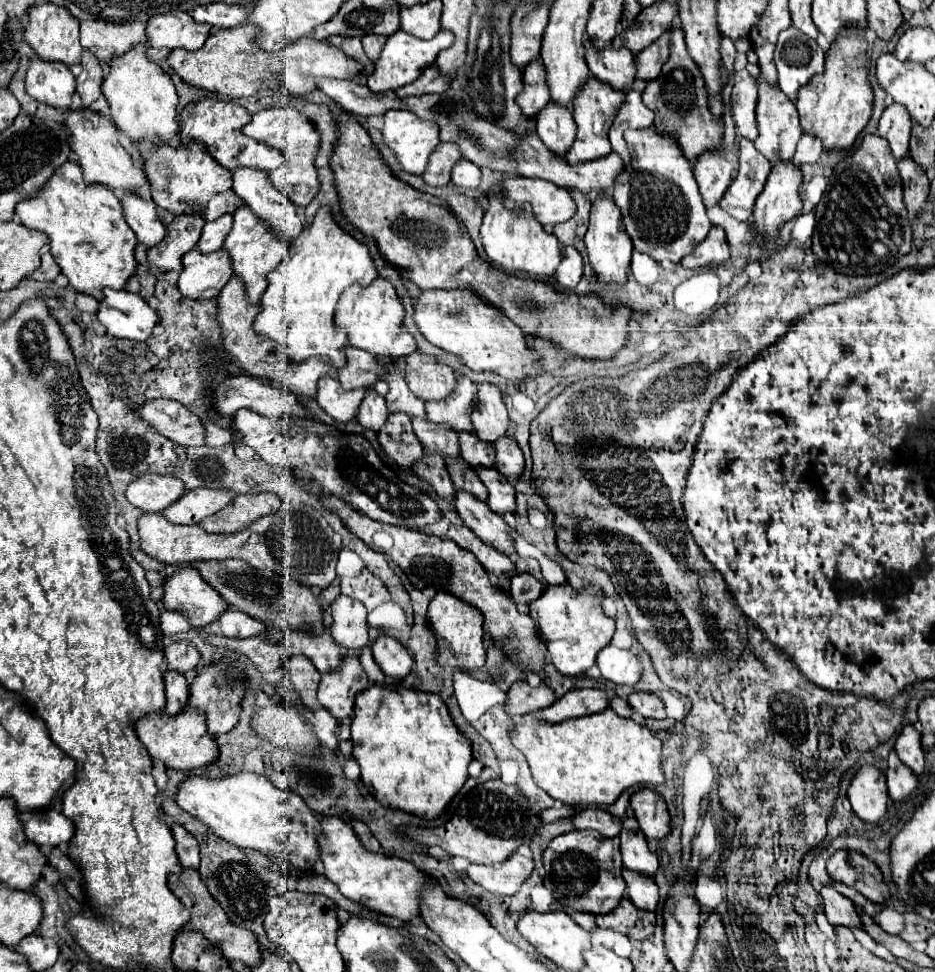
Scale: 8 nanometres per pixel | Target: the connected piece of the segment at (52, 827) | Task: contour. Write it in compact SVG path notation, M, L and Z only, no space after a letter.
M48 809L48 813L38 811L38 815L24 825L24 831L26 837L36 845L58 847L62 843L68 843L74 837L74 823L66 815Z

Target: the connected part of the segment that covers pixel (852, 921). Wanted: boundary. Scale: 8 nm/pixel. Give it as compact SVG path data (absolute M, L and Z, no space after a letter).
M822 887L820 889L822 895L822 907L824 913L828 917L828 921L836 927L836 925L844 925L844 927L862 927L860 925L860 917L854 911L854 903L844 897L842 893L838 893L834 887Z

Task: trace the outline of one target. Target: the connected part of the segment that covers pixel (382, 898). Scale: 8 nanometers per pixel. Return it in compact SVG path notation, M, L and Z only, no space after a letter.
M320 815L320 859L324 863L324 875L338 885L340 893L352 901L358 901L370 911L410 921L420 915L420 903L416 893L428 885L428 875L418 871L412 863L398 857L384 857L364 849L354 829L340 817Z

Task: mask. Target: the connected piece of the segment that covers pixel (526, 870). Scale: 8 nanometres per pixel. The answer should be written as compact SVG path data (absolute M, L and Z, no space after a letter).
M514 853L504 865L470 865L466 873L470 879L484 889L500 895L514 895L520 891L522 883L532 875L534 861L528 857L522 857L520 853Z

